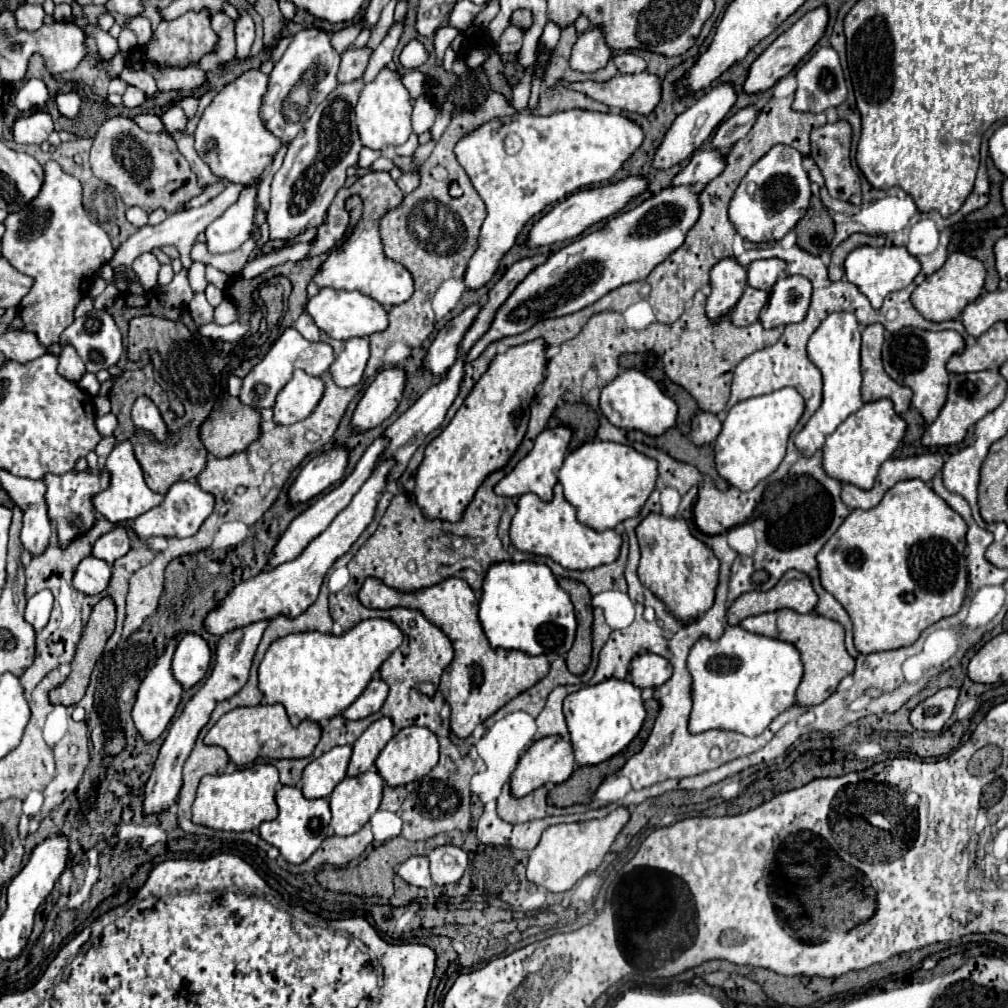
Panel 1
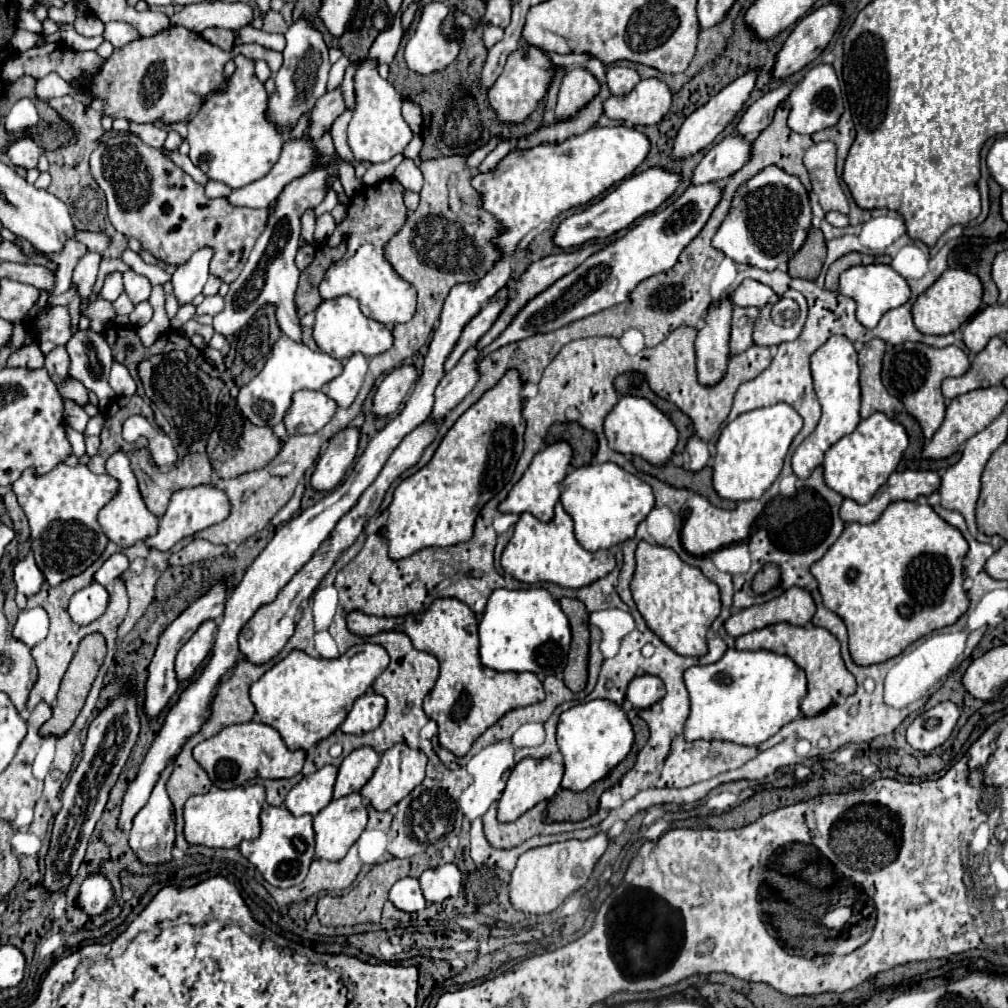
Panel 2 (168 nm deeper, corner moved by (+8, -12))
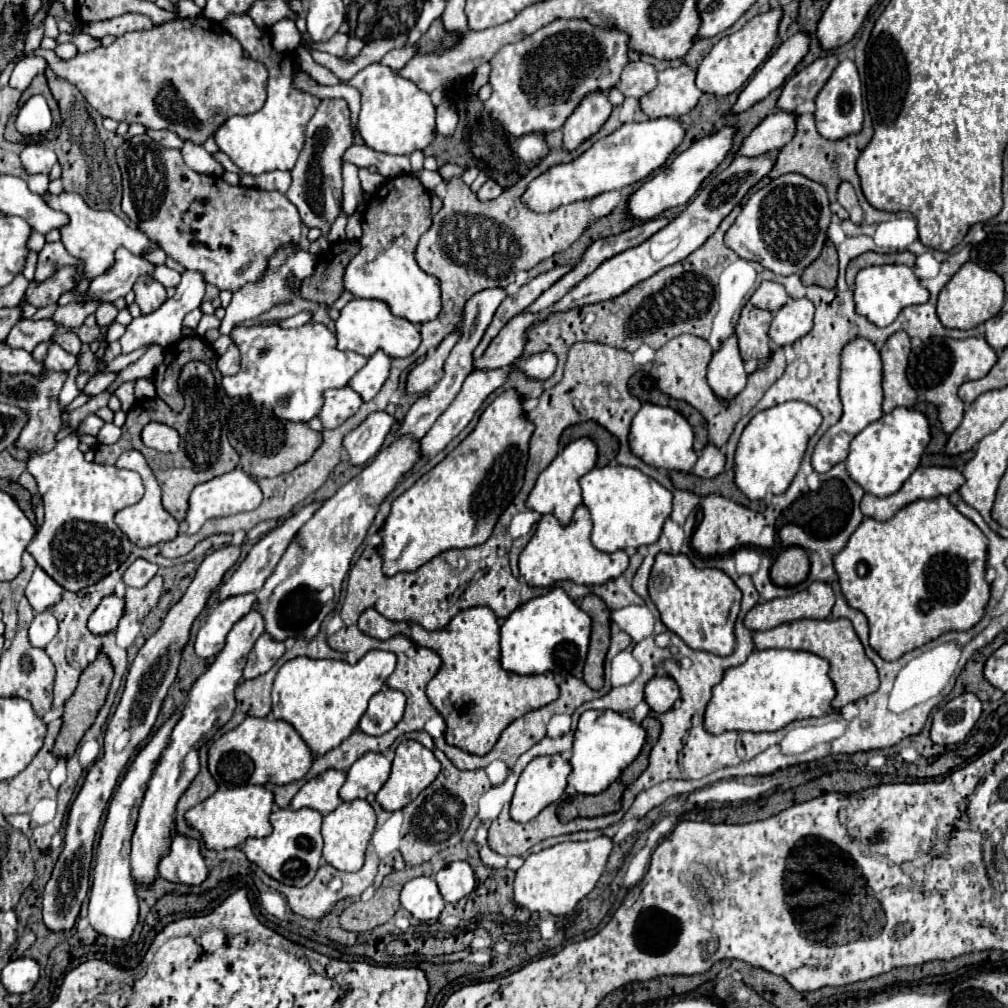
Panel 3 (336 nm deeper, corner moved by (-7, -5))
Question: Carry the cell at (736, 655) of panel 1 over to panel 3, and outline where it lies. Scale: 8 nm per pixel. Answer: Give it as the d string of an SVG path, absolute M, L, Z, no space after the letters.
M766 649L752 651L746 663L732 667L724 673L722 683L712 689L712 699L706 707L704 727L712 735L720 735L724 731L778 731L792 721L808 719L808 717L824 717L832 713L832 699L836 697L836 689L832 679L828 677L830 665L826 659L806 653L806 651L790 651L790 649Z

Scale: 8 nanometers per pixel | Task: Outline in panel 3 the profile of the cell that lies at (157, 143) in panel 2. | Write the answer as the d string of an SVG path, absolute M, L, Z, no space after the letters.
M148 131L148 137L152 137L160 145L164 145L166 149L182 149L182 145L184 145L184 141L172 131Z

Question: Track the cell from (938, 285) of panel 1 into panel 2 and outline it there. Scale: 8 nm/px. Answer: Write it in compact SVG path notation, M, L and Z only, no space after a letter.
M947 268L941 278L927 288L915 302L913 302L913 322L919 332L923 334L949 334L955 332L963 322L967 322L981 306L981 282L975 274L967 270Z

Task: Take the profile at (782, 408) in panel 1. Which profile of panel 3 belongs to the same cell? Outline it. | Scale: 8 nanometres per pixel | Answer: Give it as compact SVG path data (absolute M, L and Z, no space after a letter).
M788 401L756 413L742 431L736 449L734 475L738 489L752 501L764 499L768 491L772 491L774 495L784 493L796 477L808 439L818 431L820 423L820 411L802 401Z

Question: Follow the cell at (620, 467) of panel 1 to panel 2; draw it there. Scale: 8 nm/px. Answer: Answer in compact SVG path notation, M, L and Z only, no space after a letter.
M613 462L573 468L563 478L561 486L561 504L575 522L575 538L589 552L595 552L599 548L611 548L627 538L633 538L639 522L647 518L649 510L655 504L649 484L625 472Z

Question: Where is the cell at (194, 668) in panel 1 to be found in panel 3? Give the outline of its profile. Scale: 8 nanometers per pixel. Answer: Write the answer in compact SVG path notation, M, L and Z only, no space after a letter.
M244 593L244 595L222 599L210 611L206 623L198 631L194 643L196 655L208 659L220 653L220 649L224 649L226 633L232 629L232 625L236 625L236 621L240 621L240 617L244 617L252 609L254 601L256 601L256 593Z

